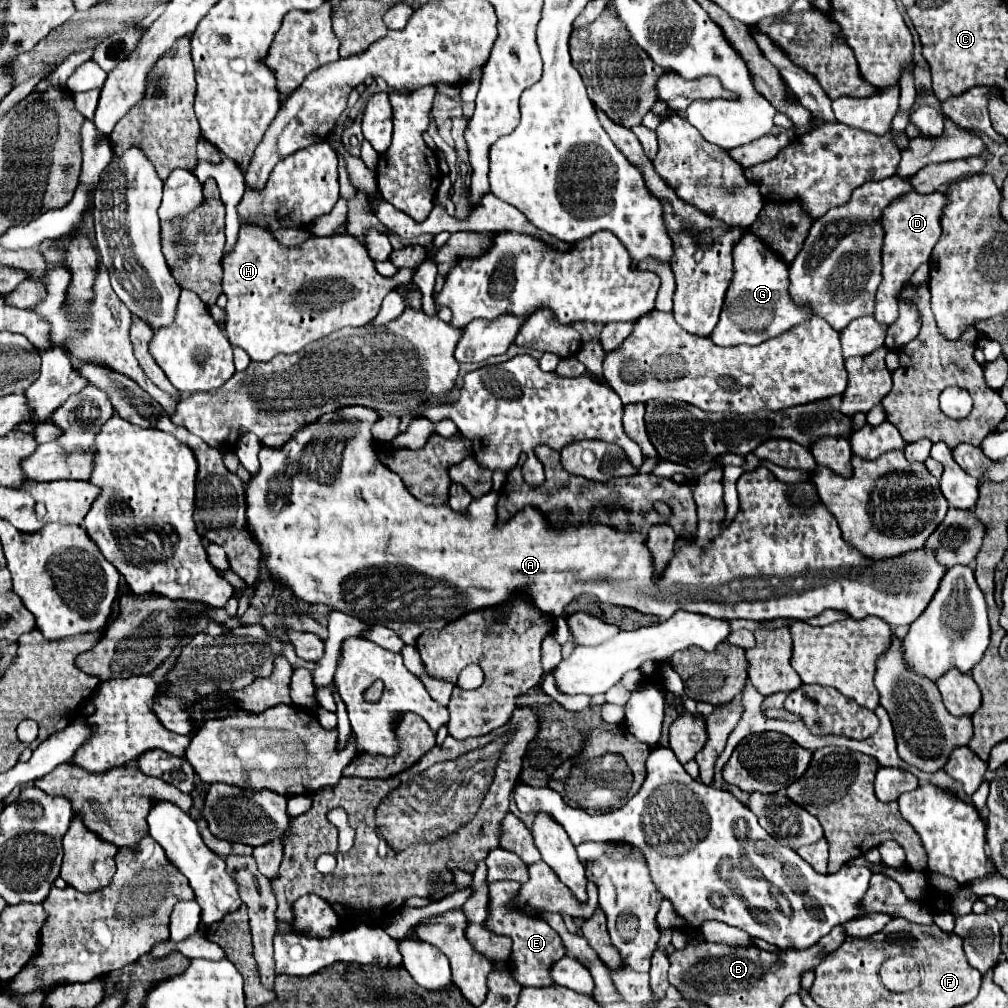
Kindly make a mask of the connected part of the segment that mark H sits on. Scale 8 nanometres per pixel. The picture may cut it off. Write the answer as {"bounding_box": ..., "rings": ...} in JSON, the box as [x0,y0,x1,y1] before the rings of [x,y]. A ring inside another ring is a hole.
{"bounding_box":[222,225,414,361],"rings":[[[240,225],[234,249],[224,257],[222,291],[228,297],[226,335],[232,345],[242,347],[252,361],[270,361],[278,353],[298,353],[308,343],[328,337],[342,327],[362,327],[376,317],[382,299],[396,287],[408,285],[414,269],[398,269],[396,277],[386,279],[376,271],[374,261],[366,255],[366,245],[350,235],[336,233],[330,237],[310,237],[302,245],[286,247],[278,243],[270,231],[260,227]]]}

